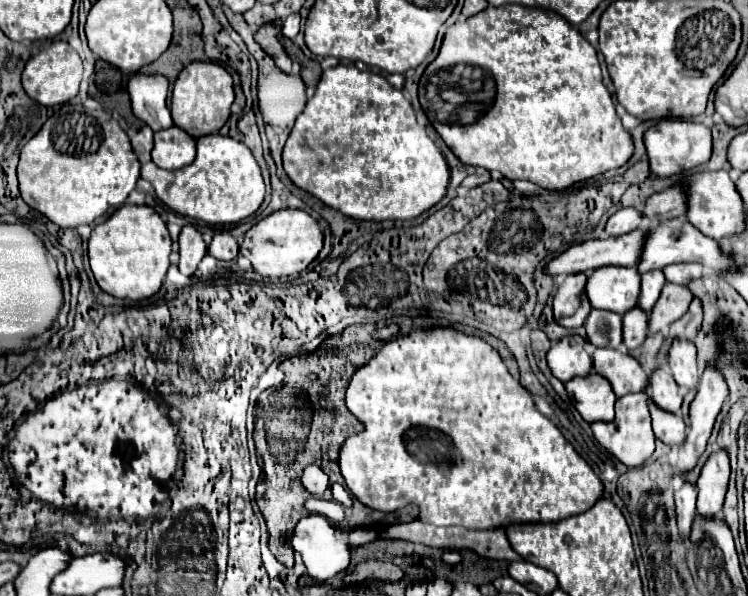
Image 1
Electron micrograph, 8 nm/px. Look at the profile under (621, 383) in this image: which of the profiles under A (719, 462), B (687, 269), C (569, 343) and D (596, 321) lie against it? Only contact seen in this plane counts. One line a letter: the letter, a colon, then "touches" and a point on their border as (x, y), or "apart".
A: apart
B: apart
C: touches (592, 363)
D: touches (609, 348)

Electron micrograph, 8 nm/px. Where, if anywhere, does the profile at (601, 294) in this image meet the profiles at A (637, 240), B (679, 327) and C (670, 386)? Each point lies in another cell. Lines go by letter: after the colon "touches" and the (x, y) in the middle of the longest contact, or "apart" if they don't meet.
A: touches (612, 265)
B: apart
C: apart

